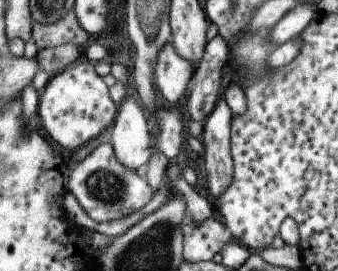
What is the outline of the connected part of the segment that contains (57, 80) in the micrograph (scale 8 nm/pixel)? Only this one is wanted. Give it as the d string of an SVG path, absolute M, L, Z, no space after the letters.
M80 59L62 75L52 77L40 101L38 121L44 125L46 133L58 145L62 145L64 149L72 149L76 153L92 139L96 139L100 133L110 131L118 115L120 115L120 105L114 103L112 87L106 85L102 75L98 73L96 63L88 59Z

